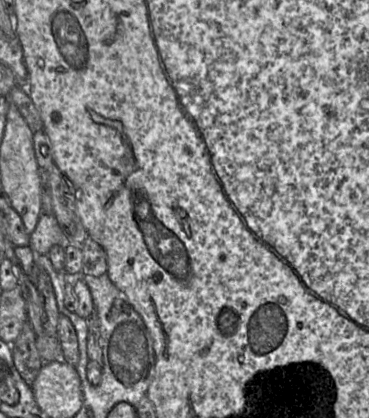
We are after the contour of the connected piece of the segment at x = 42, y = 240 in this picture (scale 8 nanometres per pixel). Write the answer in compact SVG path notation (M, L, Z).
M42 213L33 233L31 233L29 247L35 253L47 255L54 245L65 248L69 243L55 216Z

